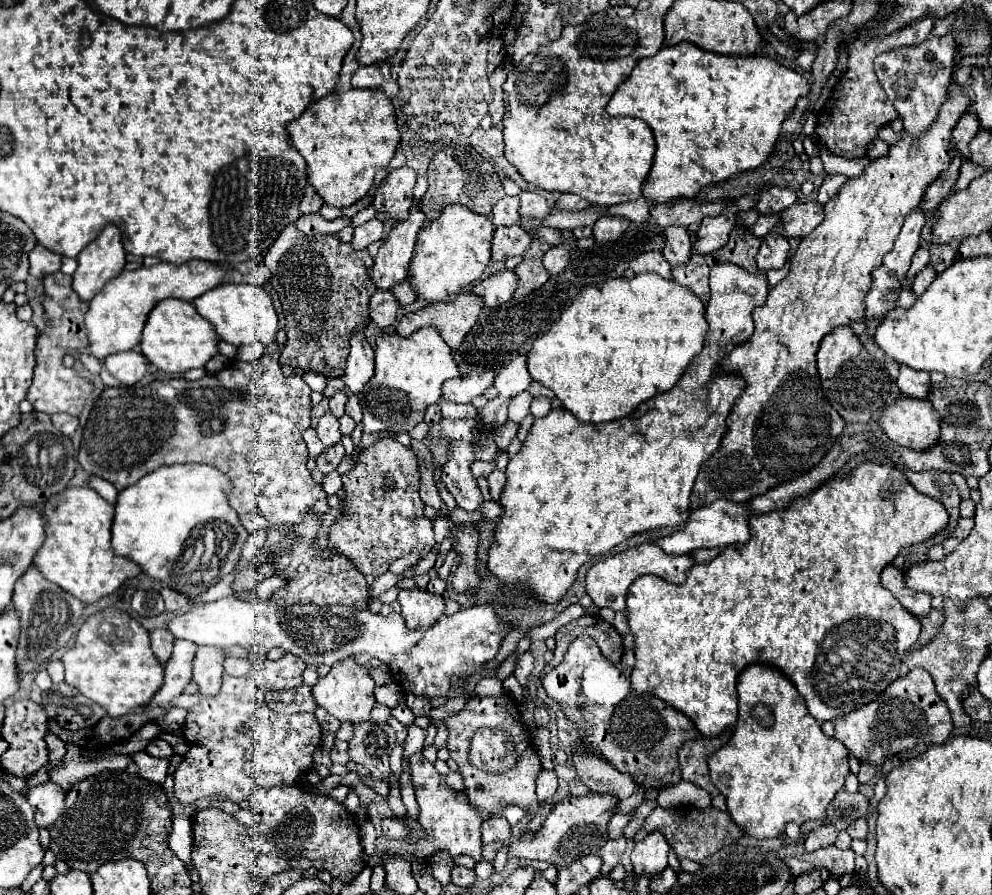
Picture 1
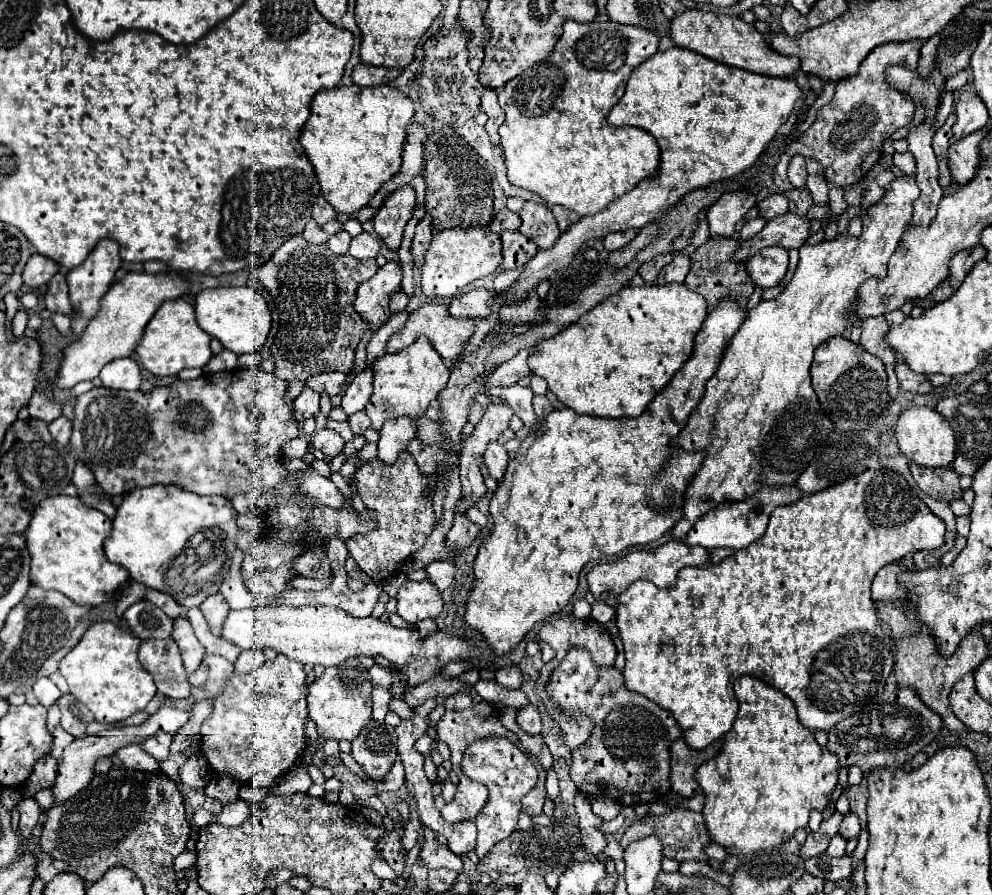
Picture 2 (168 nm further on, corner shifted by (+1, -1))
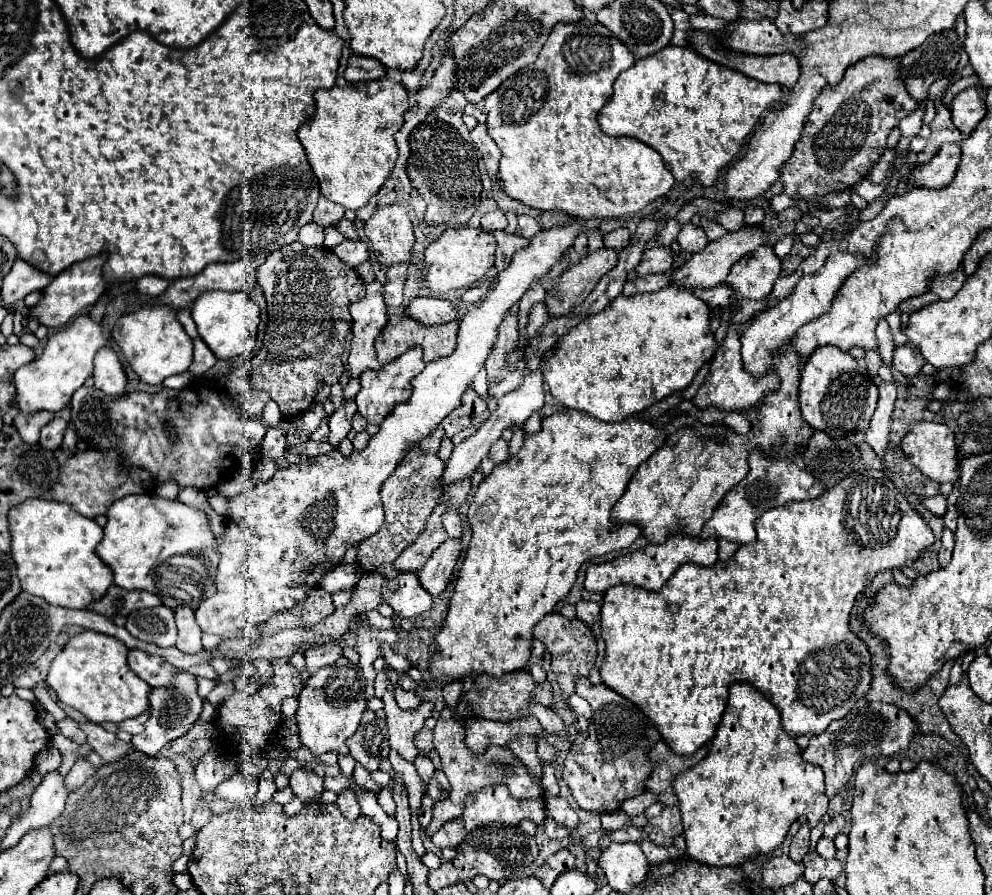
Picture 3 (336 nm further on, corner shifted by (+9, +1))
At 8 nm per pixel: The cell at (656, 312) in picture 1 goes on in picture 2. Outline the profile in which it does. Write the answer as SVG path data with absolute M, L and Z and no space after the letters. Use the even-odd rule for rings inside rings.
M685 284L625 286L619 294L603 300L599 306L583 314L579 322L569 324L553 338L537 342L529 354L529 368L535 376L545 378L549 392L577 414L599 418L639 416L691 356L695 334L701 330L705 318L707 302L703 302L703 298L699 298L693 290L687 290Z

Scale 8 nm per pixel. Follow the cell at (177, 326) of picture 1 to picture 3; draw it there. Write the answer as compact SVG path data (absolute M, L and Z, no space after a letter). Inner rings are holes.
M145 306L131 314L125 314L115 322L111 336L119 344L133 372L145 384L161 384L165 378L185 372L193 362L193 340L177 322L173 308Z

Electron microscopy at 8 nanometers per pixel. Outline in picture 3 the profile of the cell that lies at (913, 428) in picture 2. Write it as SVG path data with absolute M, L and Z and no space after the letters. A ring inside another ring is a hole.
M915 422L909 430L909 434L901 440L901 448L911 464L915 464L925 476L929 476L935 482L951 482L955 484L959 480L959 458L957 458L957 444L955 434L947 424L937 422Z

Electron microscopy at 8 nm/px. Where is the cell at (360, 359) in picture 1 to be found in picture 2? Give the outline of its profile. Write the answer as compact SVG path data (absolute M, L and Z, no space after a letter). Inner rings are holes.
M367 366L361 372L353 374L353 380L345 386L345 394L341 398L341 406L345 414L353 414L365 408L373 390L373 370Z

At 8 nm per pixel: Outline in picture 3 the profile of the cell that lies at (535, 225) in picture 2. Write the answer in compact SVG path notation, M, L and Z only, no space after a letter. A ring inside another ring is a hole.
M519 216L519 226L515 230L515 234L531 240L537 232L541 232L541 224L537 218L531 218L531 216Z

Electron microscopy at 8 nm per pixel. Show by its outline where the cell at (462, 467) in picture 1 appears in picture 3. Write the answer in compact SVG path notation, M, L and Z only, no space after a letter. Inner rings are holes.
M445 540L431 556L431 560L417 572L423 588L437 598L449 584L457 558L461 552L461 540Z

